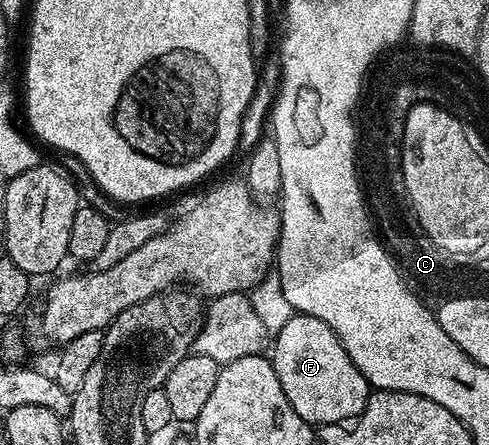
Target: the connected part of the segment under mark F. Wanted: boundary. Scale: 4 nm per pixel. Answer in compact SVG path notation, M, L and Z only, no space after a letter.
M293 314L292 319L274 335L270 358L274 373L278 373L282 393L286 393L286 401L294 405L294 413L298 413L302 421L313 425L341 423L362 413L370 394L368 382L362 373L358 373L354 361L350 361L350 353L342 349L340 338L326 321Z

